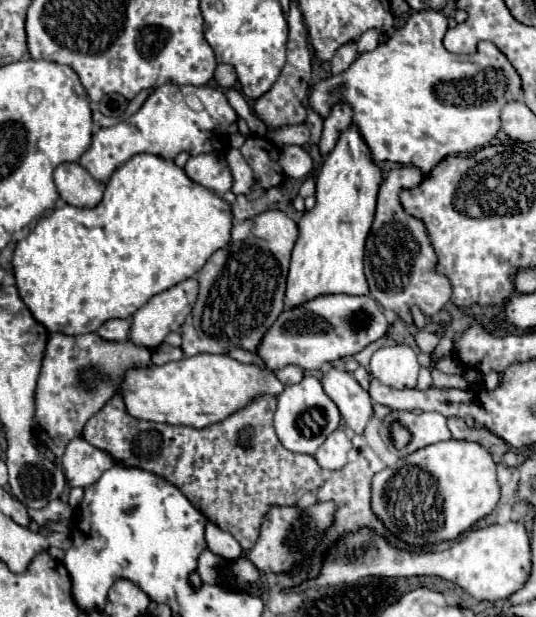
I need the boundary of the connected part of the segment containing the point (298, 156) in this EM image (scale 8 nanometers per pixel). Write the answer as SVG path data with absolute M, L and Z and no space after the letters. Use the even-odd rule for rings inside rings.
M288 145L282 149L280 165L284 169L284 175L290 179L302 179L302 177L308 177L312 173L310 155L298 145Z

